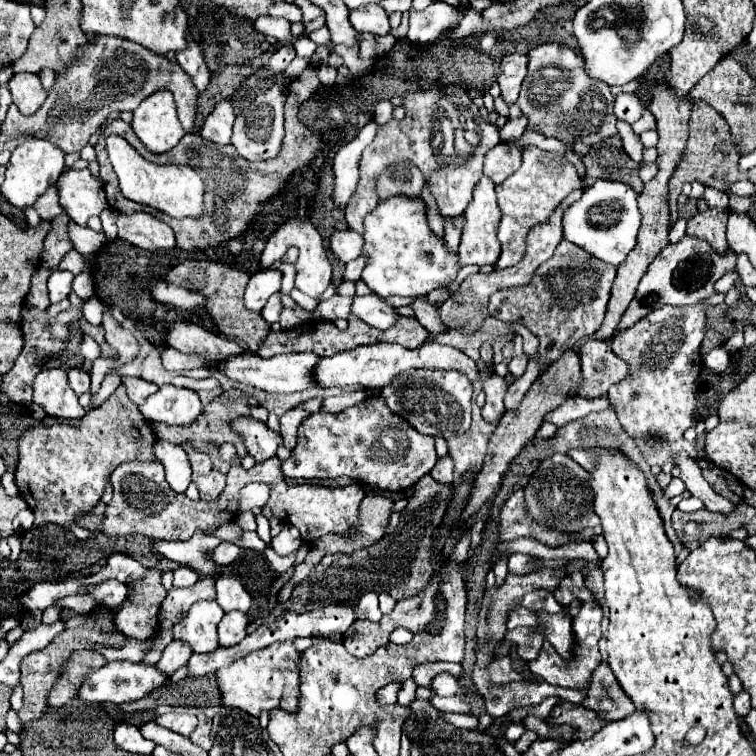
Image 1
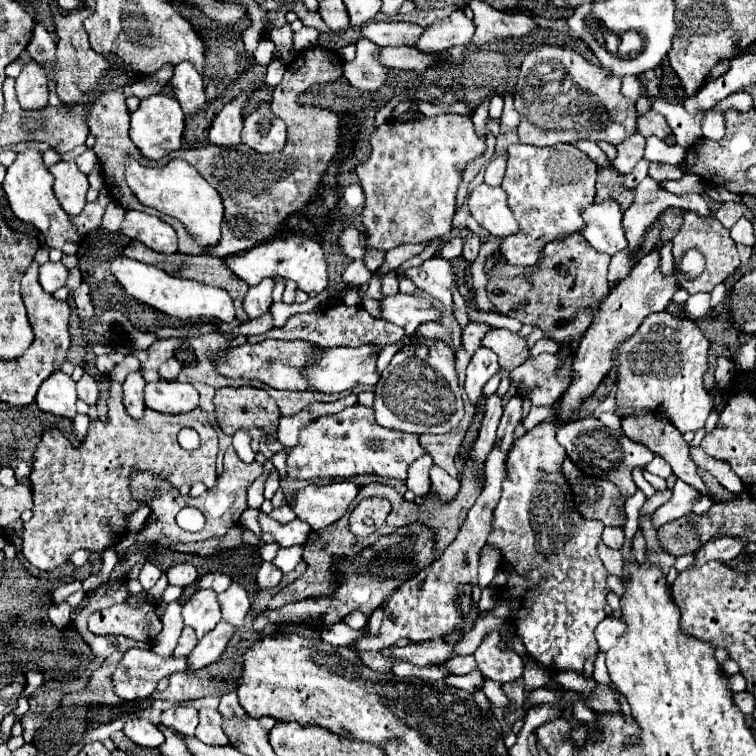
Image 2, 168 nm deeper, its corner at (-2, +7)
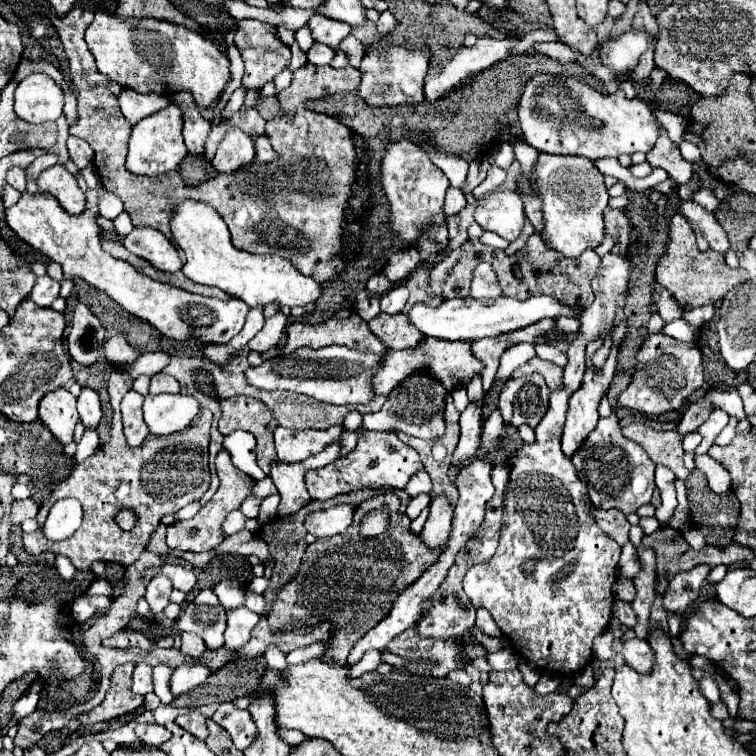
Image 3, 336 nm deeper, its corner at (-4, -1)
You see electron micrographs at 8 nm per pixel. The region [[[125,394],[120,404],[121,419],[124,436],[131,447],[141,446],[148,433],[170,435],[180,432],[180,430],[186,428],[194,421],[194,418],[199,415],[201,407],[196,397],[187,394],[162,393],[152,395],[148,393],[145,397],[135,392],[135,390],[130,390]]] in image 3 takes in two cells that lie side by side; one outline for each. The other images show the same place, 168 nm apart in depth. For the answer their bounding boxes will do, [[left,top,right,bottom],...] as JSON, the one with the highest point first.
[[120,390,149,447],[142,393,200,435]]

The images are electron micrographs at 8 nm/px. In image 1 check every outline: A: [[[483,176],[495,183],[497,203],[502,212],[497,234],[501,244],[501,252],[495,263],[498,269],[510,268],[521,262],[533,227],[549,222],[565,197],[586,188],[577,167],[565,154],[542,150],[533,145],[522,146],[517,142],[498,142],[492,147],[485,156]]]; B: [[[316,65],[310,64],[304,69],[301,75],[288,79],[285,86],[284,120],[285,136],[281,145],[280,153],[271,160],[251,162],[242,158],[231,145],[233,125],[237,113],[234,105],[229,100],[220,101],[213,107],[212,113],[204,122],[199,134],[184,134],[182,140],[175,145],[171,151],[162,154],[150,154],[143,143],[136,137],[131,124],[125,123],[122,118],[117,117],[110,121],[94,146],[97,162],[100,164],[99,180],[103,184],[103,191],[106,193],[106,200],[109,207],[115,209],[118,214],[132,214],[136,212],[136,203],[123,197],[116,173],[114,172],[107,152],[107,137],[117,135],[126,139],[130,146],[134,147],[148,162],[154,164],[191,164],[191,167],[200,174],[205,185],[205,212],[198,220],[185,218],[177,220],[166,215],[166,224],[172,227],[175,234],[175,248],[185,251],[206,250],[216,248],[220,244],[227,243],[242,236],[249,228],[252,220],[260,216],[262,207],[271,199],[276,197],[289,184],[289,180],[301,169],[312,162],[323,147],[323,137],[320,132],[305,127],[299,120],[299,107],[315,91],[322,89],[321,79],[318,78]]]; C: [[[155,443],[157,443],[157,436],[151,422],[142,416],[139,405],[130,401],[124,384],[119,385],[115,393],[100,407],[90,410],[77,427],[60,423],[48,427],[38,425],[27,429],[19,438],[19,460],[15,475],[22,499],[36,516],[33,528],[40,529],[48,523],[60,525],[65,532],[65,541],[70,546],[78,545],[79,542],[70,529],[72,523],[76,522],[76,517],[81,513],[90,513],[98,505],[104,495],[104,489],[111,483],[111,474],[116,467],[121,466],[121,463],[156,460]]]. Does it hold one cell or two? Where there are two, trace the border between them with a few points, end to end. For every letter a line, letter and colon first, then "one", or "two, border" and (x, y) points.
A: two, border (525, 146), (519, 166), (504, 180), (495, 185)
B: two, border (198, 134), (217, 144), (230, 144)
C: one

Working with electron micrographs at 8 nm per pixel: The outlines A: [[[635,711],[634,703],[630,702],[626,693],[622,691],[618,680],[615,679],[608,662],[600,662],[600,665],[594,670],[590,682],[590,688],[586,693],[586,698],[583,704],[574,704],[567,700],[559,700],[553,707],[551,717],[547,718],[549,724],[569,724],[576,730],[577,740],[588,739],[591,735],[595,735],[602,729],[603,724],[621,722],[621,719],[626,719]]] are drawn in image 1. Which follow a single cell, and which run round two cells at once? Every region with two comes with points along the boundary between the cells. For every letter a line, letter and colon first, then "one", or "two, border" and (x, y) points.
A: two, border (582, 705), (590, 709), (603, 723)

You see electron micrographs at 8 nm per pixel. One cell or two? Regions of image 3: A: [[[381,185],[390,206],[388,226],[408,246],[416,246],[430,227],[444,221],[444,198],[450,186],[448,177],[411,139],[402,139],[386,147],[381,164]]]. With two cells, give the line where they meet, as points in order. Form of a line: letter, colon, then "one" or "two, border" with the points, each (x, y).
A: one

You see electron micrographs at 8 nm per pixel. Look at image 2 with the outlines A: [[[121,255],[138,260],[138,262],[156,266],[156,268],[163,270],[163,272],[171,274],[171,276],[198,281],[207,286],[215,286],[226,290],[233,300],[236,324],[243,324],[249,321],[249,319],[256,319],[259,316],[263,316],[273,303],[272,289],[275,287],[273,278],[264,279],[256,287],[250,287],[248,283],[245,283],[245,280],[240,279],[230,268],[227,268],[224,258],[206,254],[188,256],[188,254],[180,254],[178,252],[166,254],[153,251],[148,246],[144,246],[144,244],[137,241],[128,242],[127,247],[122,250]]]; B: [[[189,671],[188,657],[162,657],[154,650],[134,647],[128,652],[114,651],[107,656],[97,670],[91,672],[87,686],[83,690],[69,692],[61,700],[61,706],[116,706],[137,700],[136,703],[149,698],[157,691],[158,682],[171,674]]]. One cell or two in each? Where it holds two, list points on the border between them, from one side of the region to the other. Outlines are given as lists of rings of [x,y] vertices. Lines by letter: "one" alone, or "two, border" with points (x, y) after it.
A: two, border (250, 287), (242, 301), (242, 306), (249, 318)
B: two, border (123, 653), (113, 669), (110, 680), (113, 691), (124, 702)

